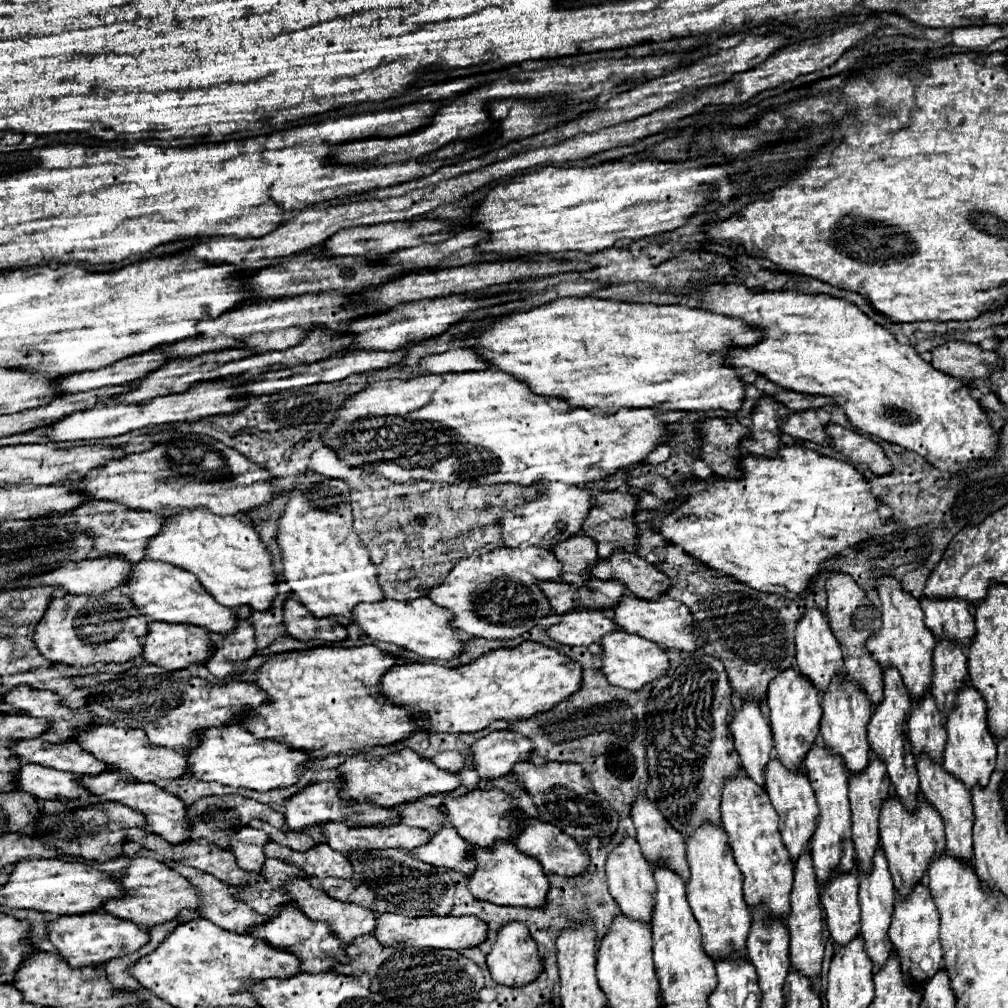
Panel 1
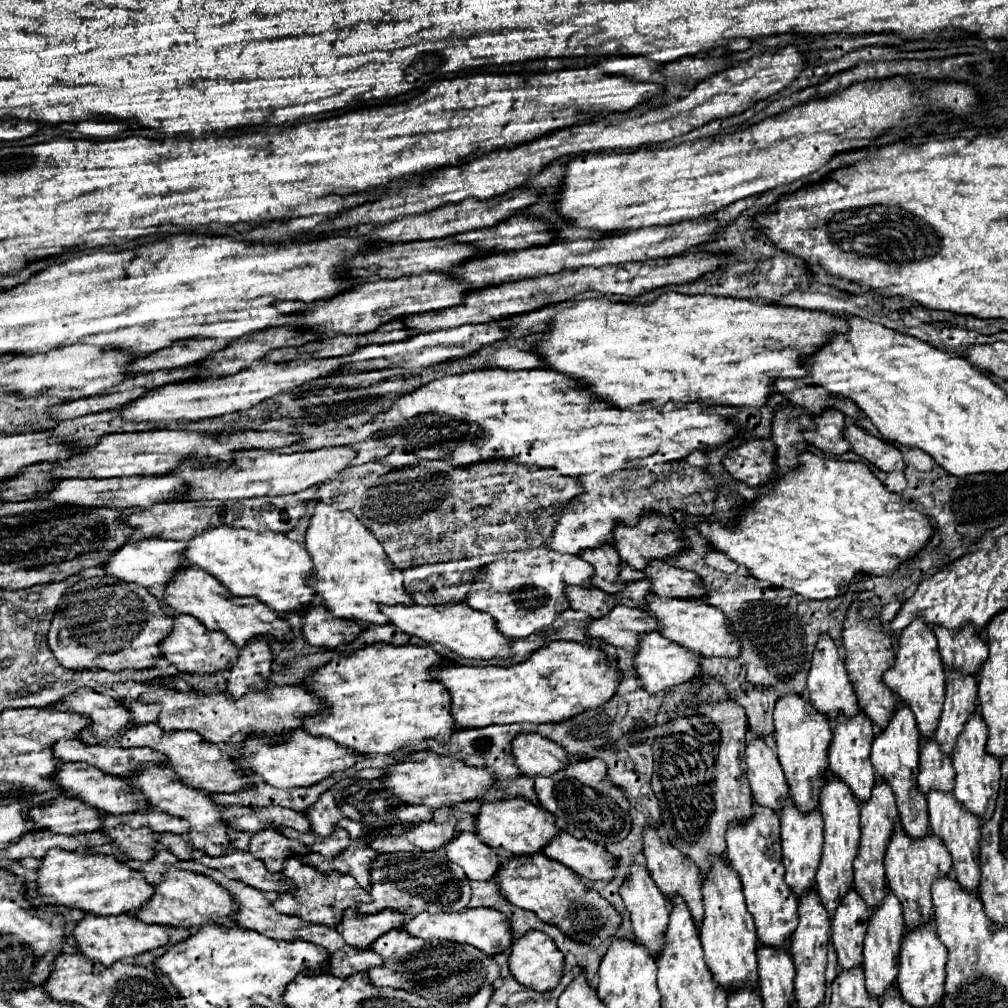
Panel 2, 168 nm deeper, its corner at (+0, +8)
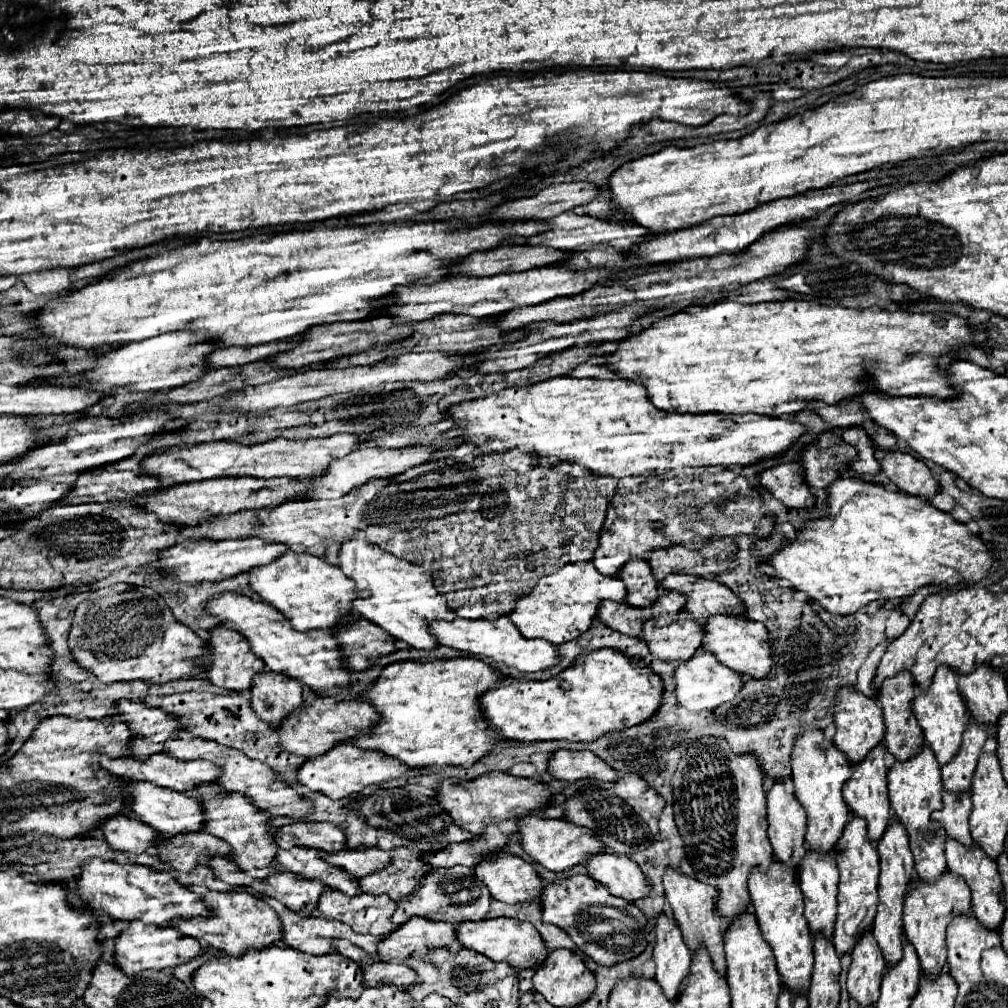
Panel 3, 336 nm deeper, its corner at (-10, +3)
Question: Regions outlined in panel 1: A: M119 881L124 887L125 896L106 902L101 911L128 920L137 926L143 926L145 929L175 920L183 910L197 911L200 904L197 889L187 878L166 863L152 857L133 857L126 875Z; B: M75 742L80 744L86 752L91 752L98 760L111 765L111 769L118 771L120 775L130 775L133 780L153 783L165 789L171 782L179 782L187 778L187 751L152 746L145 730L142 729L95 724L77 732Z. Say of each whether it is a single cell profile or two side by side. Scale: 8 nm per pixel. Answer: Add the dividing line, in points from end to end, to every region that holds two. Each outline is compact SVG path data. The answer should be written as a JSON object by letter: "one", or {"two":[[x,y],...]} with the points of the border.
{"A":"one","B":"one"}

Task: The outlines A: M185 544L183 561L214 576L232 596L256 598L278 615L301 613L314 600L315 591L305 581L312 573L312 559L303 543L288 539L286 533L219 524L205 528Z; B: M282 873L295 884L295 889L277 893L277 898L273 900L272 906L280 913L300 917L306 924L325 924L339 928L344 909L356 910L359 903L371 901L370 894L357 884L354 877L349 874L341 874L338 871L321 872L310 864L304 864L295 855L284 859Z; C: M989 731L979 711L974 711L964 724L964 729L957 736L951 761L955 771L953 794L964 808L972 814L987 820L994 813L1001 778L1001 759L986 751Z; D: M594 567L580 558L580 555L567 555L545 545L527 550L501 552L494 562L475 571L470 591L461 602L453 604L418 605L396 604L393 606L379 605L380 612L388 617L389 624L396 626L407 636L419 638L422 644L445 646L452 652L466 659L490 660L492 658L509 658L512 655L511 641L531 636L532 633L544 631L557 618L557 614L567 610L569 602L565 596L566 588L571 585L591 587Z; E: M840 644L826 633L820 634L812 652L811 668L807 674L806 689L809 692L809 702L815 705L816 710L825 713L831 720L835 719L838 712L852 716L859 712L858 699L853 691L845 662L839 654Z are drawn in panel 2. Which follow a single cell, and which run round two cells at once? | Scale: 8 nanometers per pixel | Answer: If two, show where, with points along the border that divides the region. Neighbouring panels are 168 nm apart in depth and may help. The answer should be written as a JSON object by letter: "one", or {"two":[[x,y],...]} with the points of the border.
{"A":"one","B":"one","C":"one","D":{"two":[[460,602],[488,613],[494,620],[496,628],[512,639]]},"E":"one"}

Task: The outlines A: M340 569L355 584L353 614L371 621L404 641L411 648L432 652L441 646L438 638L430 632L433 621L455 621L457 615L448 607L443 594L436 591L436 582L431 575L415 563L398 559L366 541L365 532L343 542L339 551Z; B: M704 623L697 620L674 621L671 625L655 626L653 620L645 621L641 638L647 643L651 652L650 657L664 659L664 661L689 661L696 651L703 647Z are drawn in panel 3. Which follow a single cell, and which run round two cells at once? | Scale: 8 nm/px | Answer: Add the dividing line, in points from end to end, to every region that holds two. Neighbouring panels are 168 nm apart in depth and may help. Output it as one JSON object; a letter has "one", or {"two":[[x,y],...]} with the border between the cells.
{"A":"one","B":"one"}

